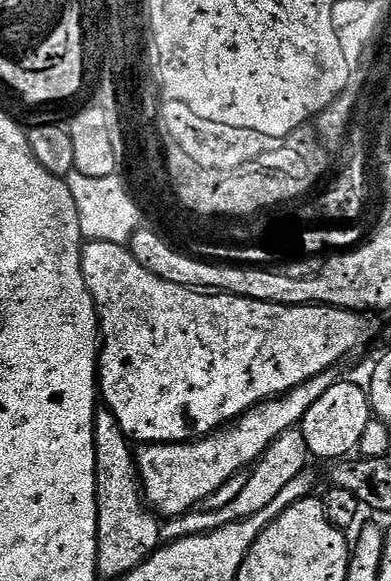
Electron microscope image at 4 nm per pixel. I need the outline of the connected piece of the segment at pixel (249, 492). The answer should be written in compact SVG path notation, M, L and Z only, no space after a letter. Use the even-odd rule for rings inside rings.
M282 436L276 438L269 449L261 455L259 461L252 467L249 479L245 482L245 487L238 492L237 498L230 500L226 506L221 506L218 510L198 509L196 512L182 514L180 518L170 518L161 522L161 541L168 544L178 542L191 536L200 534L210 534L212 530L221 530L232 522L241 522L245 518L255 516L275 500L279 492L282 492L295 476L299 476L310 465L311 455L307 448L307 440L300 436ZM198 513L198 514L197 514Z

